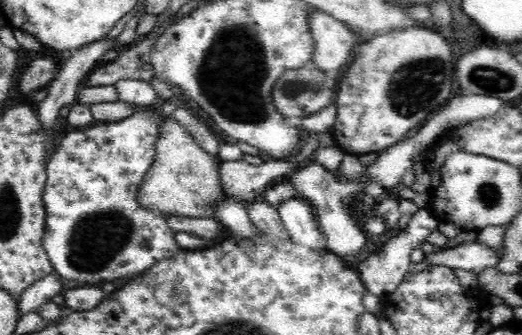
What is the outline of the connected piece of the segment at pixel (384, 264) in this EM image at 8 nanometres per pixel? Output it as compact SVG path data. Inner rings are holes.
M419 208L408 221L405 230L400 231L399 235L391 237L377 253L373 253L363 261L359 261L357 269L367 291L380 299L388 293L393 293L403 283L403 279L409 272L409 265L412 262L411 252L417 249L421 243L425 244L427 237L438 229L440 222L441 220L429 208Z

